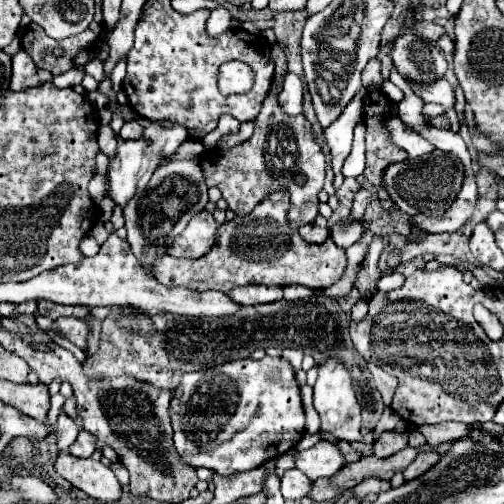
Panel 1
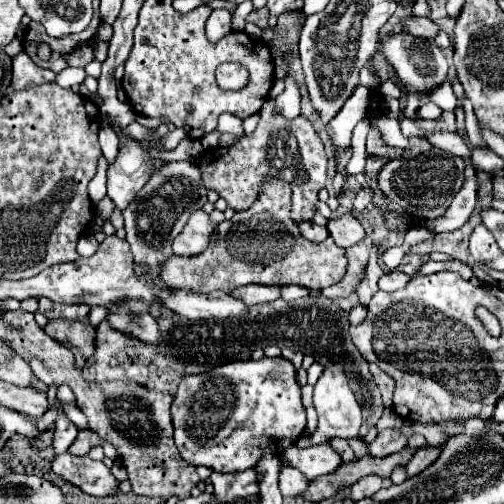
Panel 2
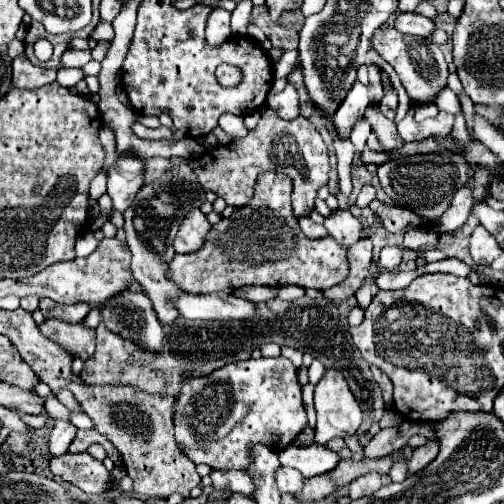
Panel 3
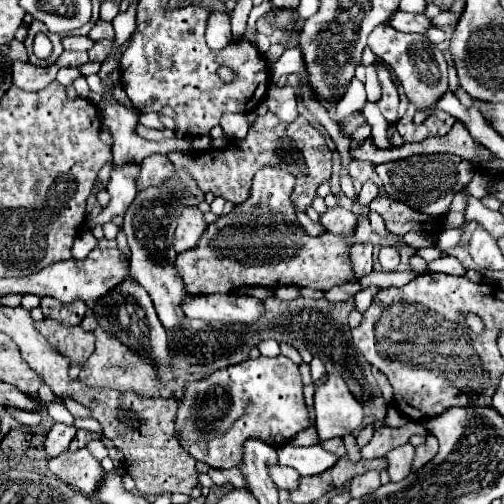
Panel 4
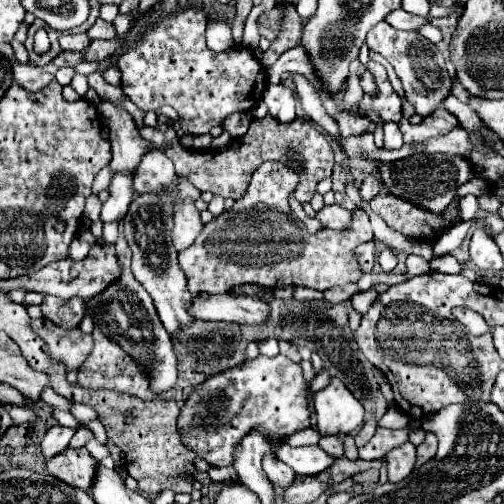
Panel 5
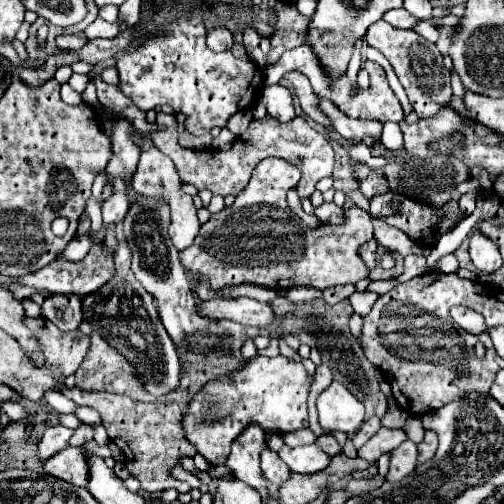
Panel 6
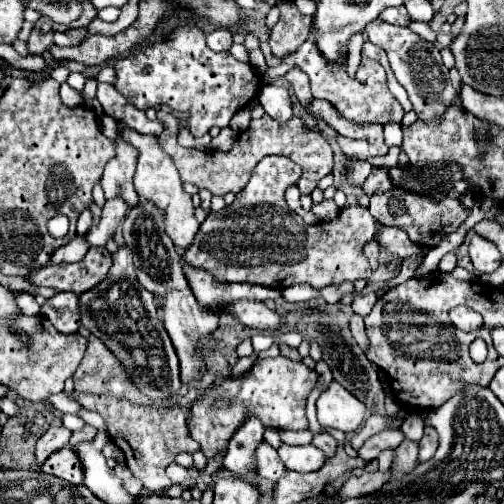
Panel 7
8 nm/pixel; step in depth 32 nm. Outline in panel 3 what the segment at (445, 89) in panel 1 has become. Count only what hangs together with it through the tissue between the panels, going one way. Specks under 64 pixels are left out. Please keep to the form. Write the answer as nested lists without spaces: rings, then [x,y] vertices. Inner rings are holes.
[[[446,88],[446,90],[442,92],[442,96],[438,96],[438,102],[436,102],[436,106],[438,106],[440,110],[444,110],[444,112],[450,112],[450,114],[454,114],[454,116],[458,116],[458,114],[462,114],[462,116],[464,116],[462,104],[458,102],[456,94],[454,94],[450,88]]]

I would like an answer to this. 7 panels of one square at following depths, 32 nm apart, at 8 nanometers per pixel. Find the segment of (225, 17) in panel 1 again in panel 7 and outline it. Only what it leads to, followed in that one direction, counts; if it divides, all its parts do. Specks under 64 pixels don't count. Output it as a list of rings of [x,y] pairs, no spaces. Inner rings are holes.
[[[218,28],[218,30],[210,32],[206,38],[208,38],[208,46],[210,46],[214,52],[230,50],[230,46],[232,46],[232,32],[228,32],[228,30],[224,30],[224,28]]]

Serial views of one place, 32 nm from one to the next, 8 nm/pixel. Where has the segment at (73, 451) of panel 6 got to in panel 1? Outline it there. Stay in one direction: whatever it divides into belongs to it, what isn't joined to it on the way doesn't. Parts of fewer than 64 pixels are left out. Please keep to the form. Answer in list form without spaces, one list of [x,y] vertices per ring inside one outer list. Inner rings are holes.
[[[60,452],[54,462],[54,470],[92,498],[118,500],[122,494],[120,482],[116,480],[114,472],[92,458],[78,458],[70,452]]]

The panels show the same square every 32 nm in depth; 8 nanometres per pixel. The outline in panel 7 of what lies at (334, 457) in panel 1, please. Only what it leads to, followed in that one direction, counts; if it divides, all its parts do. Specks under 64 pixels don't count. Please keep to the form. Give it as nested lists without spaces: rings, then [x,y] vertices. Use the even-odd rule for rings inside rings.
[[[282,444],[278,448],[278,456],[288,470],[296,470],[296,472],[312,472],[314,468],[320,468],[326,462],[326,456],[312,444],[308,446]]]

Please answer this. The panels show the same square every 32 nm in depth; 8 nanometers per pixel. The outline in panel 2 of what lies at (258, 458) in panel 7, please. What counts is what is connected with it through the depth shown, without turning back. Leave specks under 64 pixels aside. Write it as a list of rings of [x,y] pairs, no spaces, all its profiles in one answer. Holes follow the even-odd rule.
[[[284,466],[284,468],[280,470],[278,484],[280,484],[280,492],[282,492],[284,496],[300,496],[300,492],[304,492],[308,480],[306,480],[306,476],[304,476],[300,470]]]

